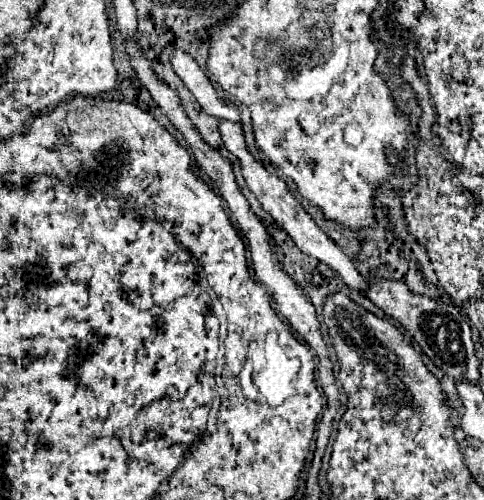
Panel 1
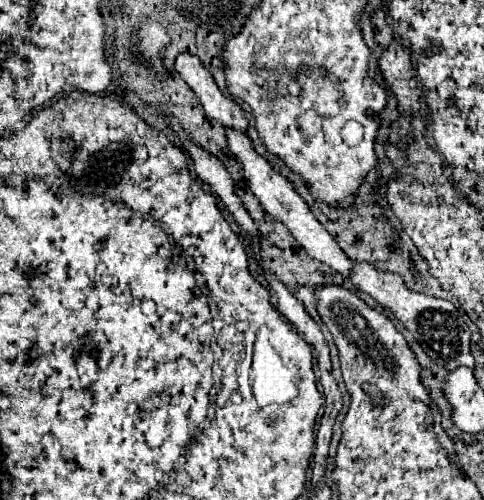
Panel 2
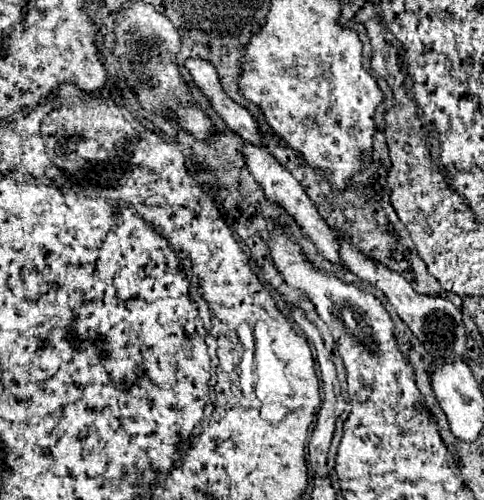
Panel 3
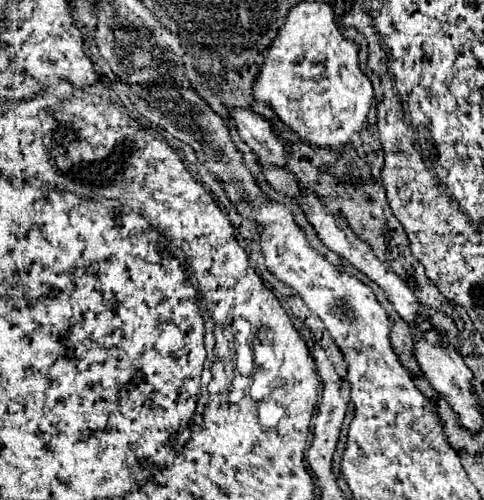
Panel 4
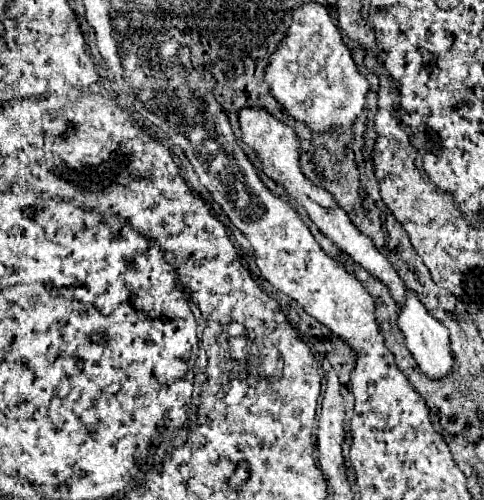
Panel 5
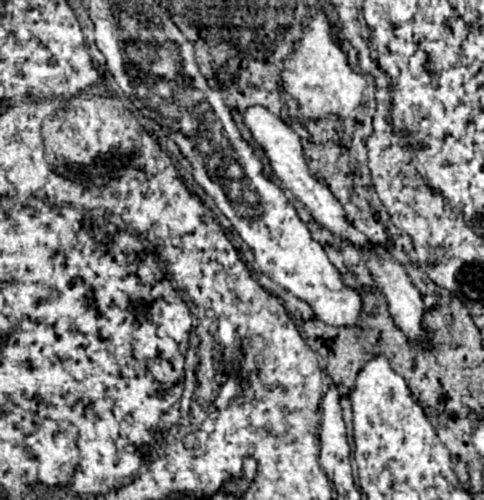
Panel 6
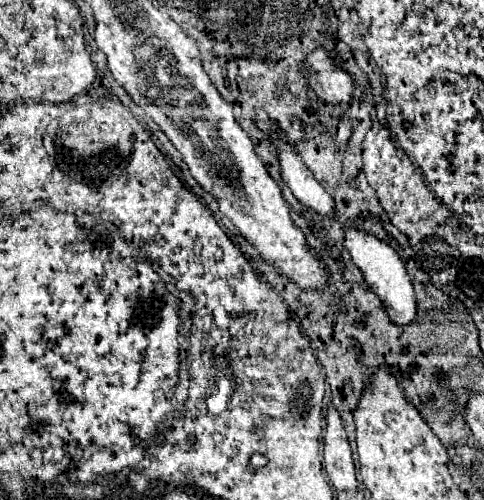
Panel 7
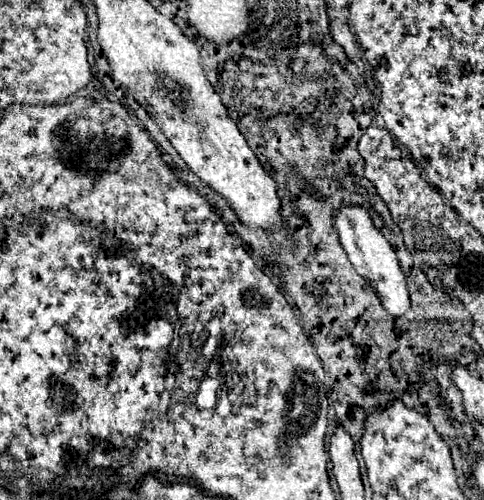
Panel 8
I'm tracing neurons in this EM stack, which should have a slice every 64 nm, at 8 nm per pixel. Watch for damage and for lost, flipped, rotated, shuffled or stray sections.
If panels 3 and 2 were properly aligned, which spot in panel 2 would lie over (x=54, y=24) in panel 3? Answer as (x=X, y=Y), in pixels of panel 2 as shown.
(x=56, y=21)

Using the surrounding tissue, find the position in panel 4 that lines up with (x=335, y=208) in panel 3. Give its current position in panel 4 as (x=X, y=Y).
(x=331, y=207)

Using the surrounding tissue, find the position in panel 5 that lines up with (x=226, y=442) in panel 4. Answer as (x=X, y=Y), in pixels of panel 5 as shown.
(x=228, y=444)

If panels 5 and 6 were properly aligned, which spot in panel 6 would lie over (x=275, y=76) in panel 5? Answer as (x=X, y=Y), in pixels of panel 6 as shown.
(x=275, y=76)

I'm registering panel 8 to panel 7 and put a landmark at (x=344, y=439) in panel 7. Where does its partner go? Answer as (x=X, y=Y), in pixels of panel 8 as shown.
(x=348, y=437)

